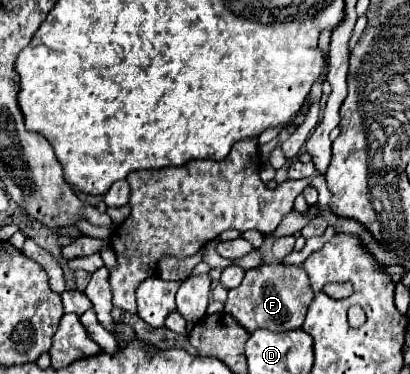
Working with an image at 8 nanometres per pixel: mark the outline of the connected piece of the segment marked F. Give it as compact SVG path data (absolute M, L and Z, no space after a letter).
M274 263L246 271L246 277L240 283L240 287L228 291L224 311L230 313L250 333L256 329L288 331L302 327L312 299L314 299L314 291L302 267Z

